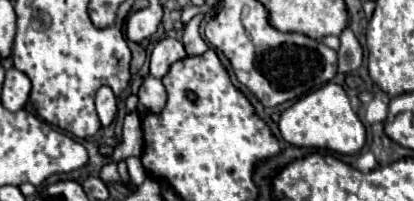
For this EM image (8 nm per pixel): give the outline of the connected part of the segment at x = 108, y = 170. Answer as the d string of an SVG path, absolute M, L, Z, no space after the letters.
M108 162L108 164L100 170L100 178L102 178L104 182L118 182L118 184L122 184L122 178L120 178L120 174L118 174L118 170L116 170L116 162Z

